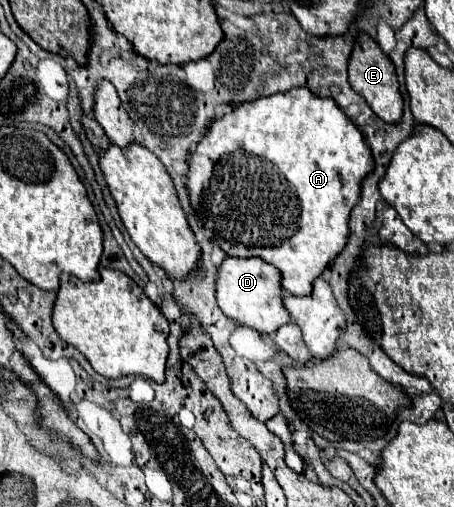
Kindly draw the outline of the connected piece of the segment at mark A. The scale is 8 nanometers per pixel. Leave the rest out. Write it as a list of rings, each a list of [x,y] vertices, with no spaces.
[[[292,88],[288,92],[280,92],[268,98],[256,98],[252,102],[244,102],[244,104],[236,104],[234,110],[230,114],[224,114],[222,118],[216,118],[204,138],[198,142],[196,150],[190,156],[190,168],[188,168],[188,182],[186,188],[190,192],[190,204],[194,208],[194,214],[206,222],[206,226],[210,224],[224,224],[222,232],[212,232],[212,240],[214,244],[218,244],[228,256],[260,256],[264,262],[276,266],[282,274],[280,286],[286,294],[292,296],[308,296],[312,292],[312,280],[318,278],[322,274],[322,270],[336,258],[336,254],[344,248],[346,238],[348,238],[348,216],[350,210],[354,208],[354,204],[358,202],[360,196],[360,182],[362,178],[374,168],[374,160],[370,154],[370,148],[364,142],[364,136],[360,134],[360,130],[352,124],[352,120],[336,106],[336,102],[332,98],[320,98],[316,94],[312,94],[308,88]]]

